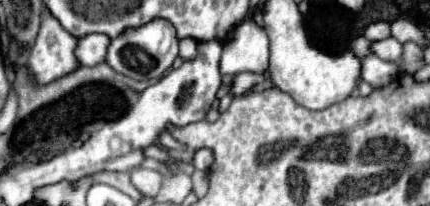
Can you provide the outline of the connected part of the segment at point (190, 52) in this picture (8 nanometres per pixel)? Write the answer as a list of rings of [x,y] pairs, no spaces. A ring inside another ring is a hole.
[[[179,40],[179,48],[181,48],[181,58],[185,60],[191,60],[195,58],[195,52],[197,52],[197,40]]]

